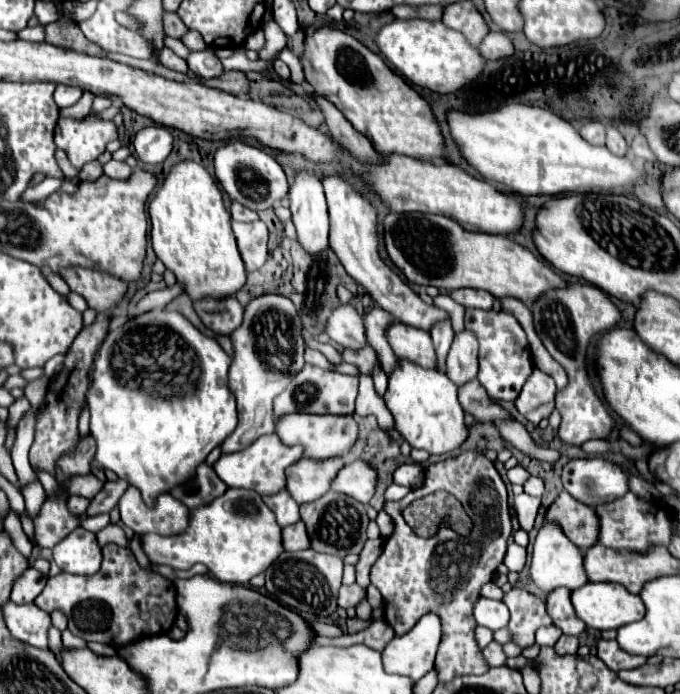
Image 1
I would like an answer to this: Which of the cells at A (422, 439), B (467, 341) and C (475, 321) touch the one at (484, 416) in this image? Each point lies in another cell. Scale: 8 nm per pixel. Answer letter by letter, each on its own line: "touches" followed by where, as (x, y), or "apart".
A: touches (459, 401)
B: touches (468, 382)
C: touches (486, 391)

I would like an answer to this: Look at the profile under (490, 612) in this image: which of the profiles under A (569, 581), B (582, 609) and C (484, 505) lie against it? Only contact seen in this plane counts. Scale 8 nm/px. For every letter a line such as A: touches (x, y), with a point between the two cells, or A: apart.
A: apart
B: apart
C: touches (472, 611)

